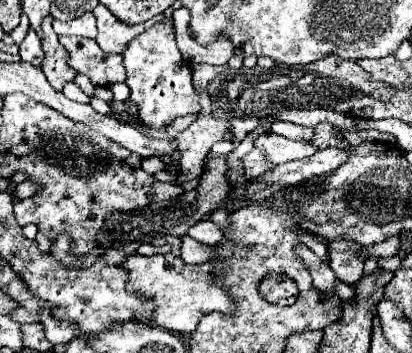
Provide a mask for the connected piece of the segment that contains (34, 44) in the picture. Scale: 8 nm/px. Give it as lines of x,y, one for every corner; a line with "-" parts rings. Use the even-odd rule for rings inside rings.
28,27
28,33
24,37
24,41
20,43
20,57
22,61
30,61
32,65
40,65
44,59
44,51
40,47
40,37
36,35
36,31
32,31
32,27

